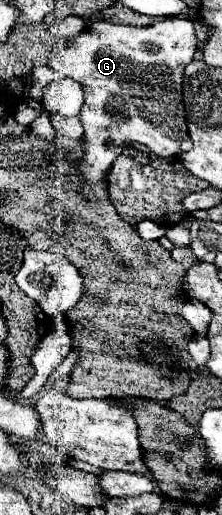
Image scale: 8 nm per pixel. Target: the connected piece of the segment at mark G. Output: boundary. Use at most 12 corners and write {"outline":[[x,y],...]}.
{"outline":[[191,19],[93,23],[49,65],[83,85],[79,185],[129,143],[189,139]]}

